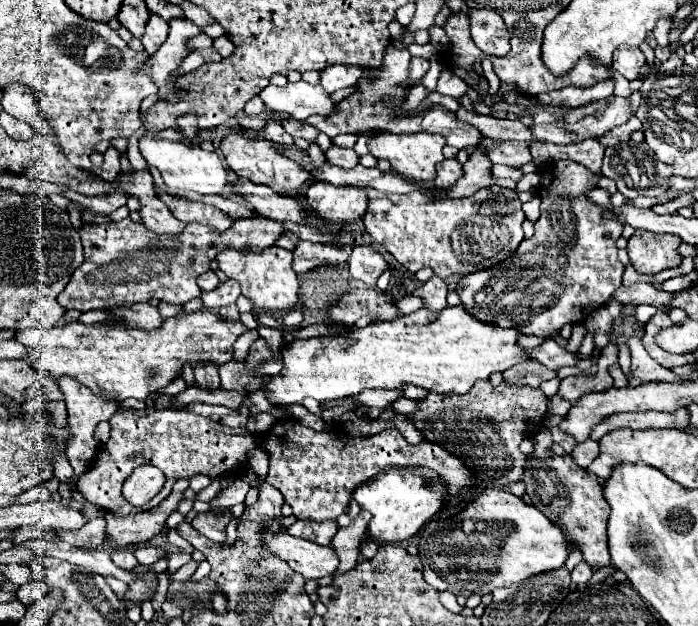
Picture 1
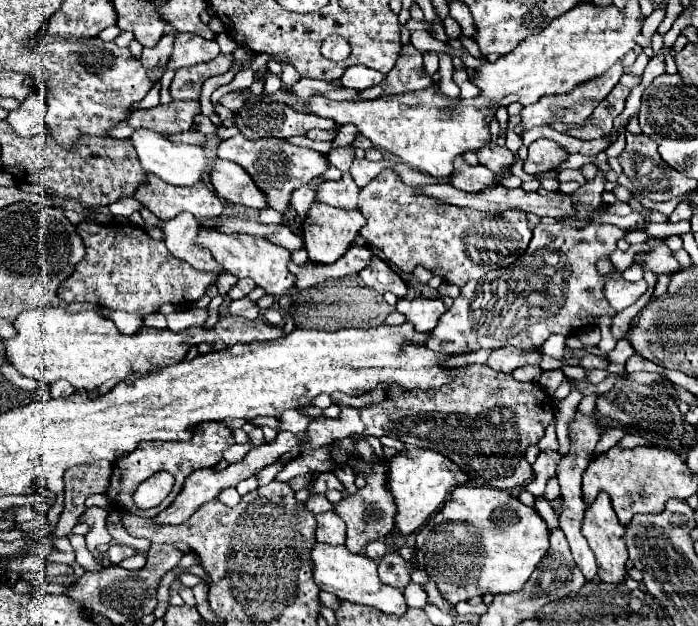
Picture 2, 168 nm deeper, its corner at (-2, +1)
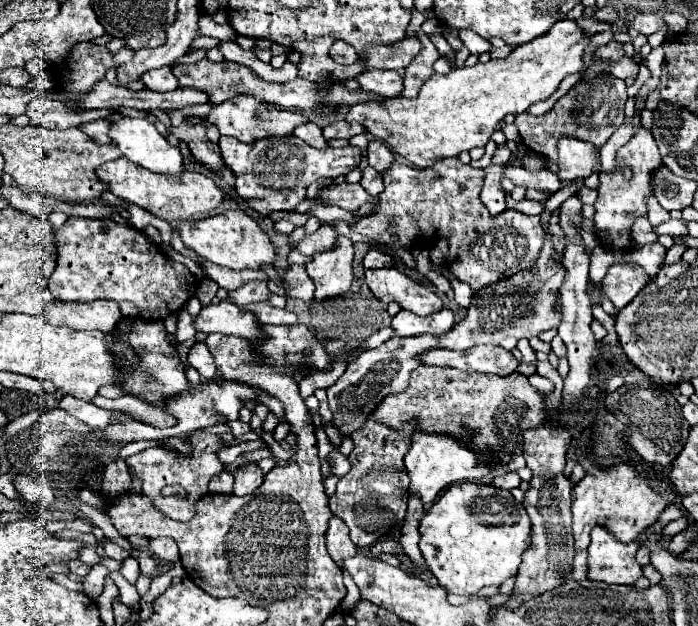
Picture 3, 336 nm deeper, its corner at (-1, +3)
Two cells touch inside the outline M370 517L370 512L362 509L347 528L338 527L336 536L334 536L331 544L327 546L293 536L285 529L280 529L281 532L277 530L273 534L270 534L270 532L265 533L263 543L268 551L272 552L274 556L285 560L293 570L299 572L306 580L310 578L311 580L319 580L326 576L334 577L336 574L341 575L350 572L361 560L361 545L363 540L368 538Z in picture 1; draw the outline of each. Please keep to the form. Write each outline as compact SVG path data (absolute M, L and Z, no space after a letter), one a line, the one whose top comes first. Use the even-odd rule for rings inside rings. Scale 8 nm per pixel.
M362 509L347 528L338 527L336 536L334 536L330 544L331 548L335 549L339 556L338 575L350 572L361 560L361 545L363 540L368 538L370 517L370 512Z
M280 529L281 532L275 531L275 533L270 534L270 532L265 533L263 543L266 549L274 556L278 556L286 561L287 564L296 572L299 572L306 580L319 580L325 578L326 576L334 577L337 574L337 570L340 567L339 556L335 549L331 548L331 545L322 546L320 544L315 544L305 538L298 538L289 534L285 529Z

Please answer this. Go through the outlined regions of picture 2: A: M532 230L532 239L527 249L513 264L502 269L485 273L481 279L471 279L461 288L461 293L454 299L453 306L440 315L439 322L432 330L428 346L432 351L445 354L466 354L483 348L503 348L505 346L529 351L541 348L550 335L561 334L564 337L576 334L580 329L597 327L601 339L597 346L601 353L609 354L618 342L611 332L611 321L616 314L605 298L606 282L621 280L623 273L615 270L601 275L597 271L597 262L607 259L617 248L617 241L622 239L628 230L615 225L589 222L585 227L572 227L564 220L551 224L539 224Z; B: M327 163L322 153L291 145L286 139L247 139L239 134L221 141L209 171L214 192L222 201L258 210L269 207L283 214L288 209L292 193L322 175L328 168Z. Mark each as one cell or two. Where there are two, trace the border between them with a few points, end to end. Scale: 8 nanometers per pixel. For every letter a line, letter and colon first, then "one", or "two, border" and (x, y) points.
A: one
B: two, border (214, 157), (236, 162), (266, 195), (268, 206)

